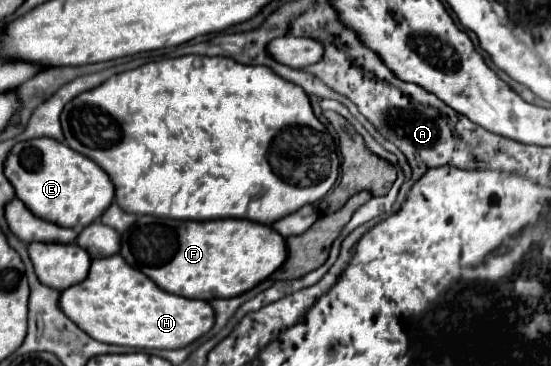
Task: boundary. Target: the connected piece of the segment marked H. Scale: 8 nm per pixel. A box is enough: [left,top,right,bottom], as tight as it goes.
[59,255,215,349]

